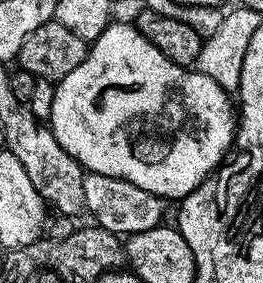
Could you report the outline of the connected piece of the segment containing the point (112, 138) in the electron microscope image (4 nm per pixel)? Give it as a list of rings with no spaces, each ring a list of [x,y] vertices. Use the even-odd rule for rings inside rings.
[[[115,21],[93,40],[85,61],[55,83],[49,126],[61,149],[72,155],[84,172],[121,177],[164,201],[180,201],[196,191],[232,150],[237,111],[232,96],[213,77],[169,61],[130,22]]]

